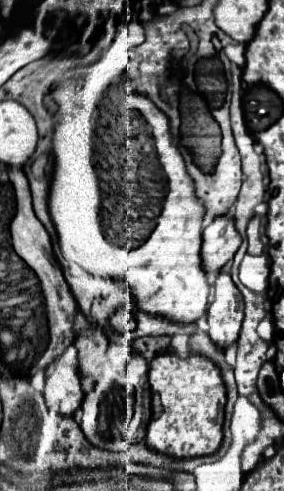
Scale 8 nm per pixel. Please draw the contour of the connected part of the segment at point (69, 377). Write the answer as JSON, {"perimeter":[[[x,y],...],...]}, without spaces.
{"perimeter":[[[63,363],[51,365],[47,371],[45,381],[45,403],[51,411],[57,411],[63,417],[73,417],[75,411],[81,407],[83,389],[81,377],[77,367],[69,367]]]}

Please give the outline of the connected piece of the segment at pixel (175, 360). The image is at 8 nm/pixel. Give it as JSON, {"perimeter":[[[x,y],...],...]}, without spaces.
{"perimeter":[[[165,353],[151,361],[149,385],[151,399],[157,403],[159,415],[153,415],[147,425],[145,445],[151,451],[175,459],[213,455],[223,441],[225,385],[219,377],[219,369],[199,355],[179,359],[175,353]]]}

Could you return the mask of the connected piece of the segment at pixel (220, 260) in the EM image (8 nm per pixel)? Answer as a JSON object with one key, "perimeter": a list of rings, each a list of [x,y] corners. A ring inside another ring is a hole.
{"perimeter":[[[217,217],[203,231],[201,243],[201,265],[207,275],[217,275],[229,261],[233,261],[235,251],[241,245],[239,233],[235,233],[235,225],[231,225],[231,217]]]}

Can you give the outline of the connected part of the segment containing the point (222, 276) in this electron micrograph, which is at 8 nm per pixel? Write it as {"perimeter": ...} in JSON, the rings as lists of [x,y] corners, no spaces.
{"perimeter":[[[219,273],[215,279],[215,299],[207,309],[209,337],[217,349],[229,349],[241,331],[243,321],[243,297],[229,273]]]}

